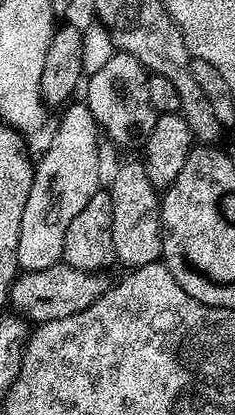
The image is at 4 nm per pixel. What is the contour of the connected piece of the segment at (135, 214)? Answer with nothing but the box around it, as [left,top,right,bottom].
[107,161,162,268]

